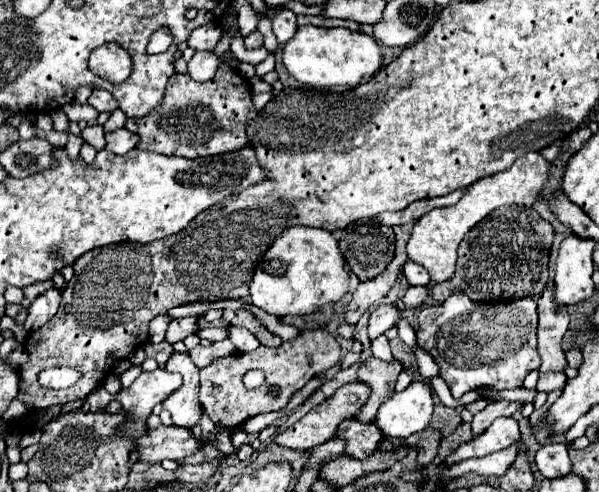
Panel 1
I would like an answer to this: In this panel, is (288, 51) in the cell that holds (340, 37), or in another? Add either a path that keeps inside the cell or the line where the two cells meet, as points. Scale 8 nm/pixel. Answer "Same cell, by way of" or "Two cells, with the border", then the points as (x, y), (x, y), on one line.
Same cell, by way of (316, 43)

